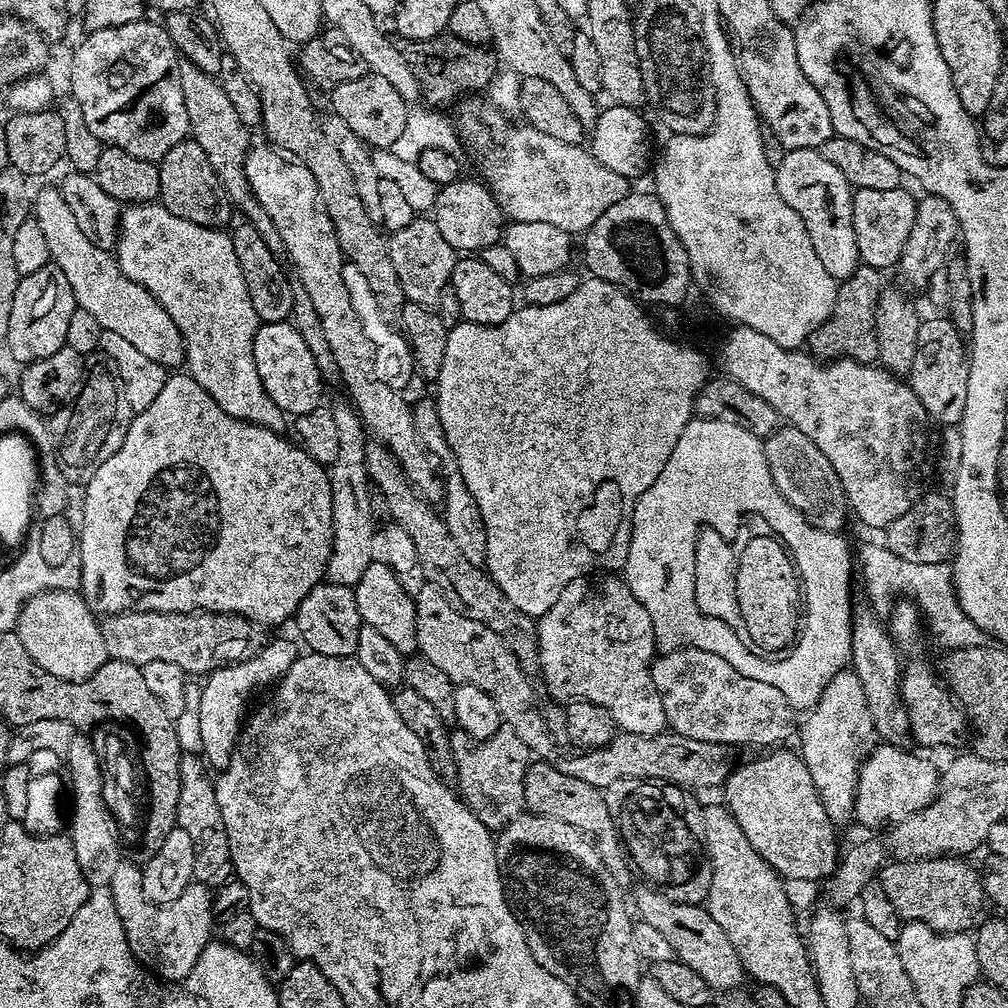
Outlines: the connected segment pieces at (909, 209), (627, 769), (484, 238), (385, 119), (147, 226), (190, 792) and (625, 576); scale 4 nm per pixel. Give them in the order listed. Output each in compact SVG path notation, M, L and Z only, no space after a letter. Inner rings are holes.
M901 186L894 190L866 190L858 188L852 194L852 230L858 254L865 265L879 270L886 270L899 261L906 234L914 222L916 213L915 195L911 196Z
M427 582L421 583L421 585L421 588L415 589L414 592L416 630L418 632L416 646L419 655L434 662L434 666L438 666L438 670L444 671L446 678L450 678L453 684L478 686L478 690L482 690L482 694L490 694L494 706L498 706L501 721L507 727L512 728L514 734L518 734L518 738L522 738L522 742L526 742L529 753L537 761L553 765L562 774L566 774L570 778L579 778L581 782L590 782L590 786L601 790L607 790L610 786L614 786L614 782L623 780L655 780L665 784L679 784L685 790L696 790L692 788L719 789L727 780L728 775L732 773L733 768L737 767L738 759L736 760L735 754L732 753L735 751L729 745L698 742L694 738L677 736L671 730L665 730L659 736L643 736L617 731L615 738L600 748L577 751L575 753L577 756L560 756L561 745L557 744L556 739L552 737L552 729L546 726L543 711L539 707L535 708L528 701L530 678L520 668L514 654L507 649L502 638L494 634L492 630L488 630L486 626L482 626L481 623L474 622L473 619L460 614L444 596L442 590Z
M459 178L439 189L430 217L446 242L460 254L476 254L501 239L506 225L504 209L483 183Z
M365 74L336 85L331 89L330 96L331 111L342 118L342 122L346 122L346 126L350 126L350 130L354 130L356 137L369 149L388 150L394 142L398 142L398 134L402 134L402 126L406 126L410 108L386 78Z
M159 202L130 204L120 213L114 259L122 274L147 290L176 323L184 349L183 363L188 364L187 375L214 398L217 406L239 420L280 430L284 420L286 424L286 413L266 394L252 357L252 338L258 327L254 306L250 306L250 294L246 294L246 282L242 282L232 237L227 231L220 231L219 227L207 228L186 222L186 218L167 212Z
M196 754L180 757L180 789L176 807L176 826L190 834L194 846L193 881L197 884L219 886L229 879L230 842L226 838L226 822L222 822L222 810L218 810L216 785L205 761Z
M693 418L688 421L686 430L682 430L682 438L678 438L666 466L662 466L662 474L654 478L652 485L641 494L634 506L630 546L622 569L622 579L634 594L634 598L638 598L642 606L646 606L646 614L650 614L650 622L654 626L656 643L661 649L671 650L687 646L698 650L710 650L710 654L726 658L726 662L730 662L730 666L734 666L734 670L738 670L738 674L745 678L758 678L758 682L767 682L777 690L782 690L782 698L790 702L793 710L807 710L815 706L833 674L845 671L852 659L854 600L848 597L852 556L841 538L842 536L835 532L815 528L776 491L774 478L770 478L770 466L766 466L761 437L750 434L750 430L742 430L742 426L734 426L734 422Z

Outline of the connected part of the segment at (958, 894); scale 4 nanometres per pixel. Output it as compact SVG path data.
M931 856L925 860L892 860L885 863L878 873L886 898L898 910L901 921L922 922L935 932L968 932L981 919L980 907L986 904L981 873L967 864L967 859L958 856Z

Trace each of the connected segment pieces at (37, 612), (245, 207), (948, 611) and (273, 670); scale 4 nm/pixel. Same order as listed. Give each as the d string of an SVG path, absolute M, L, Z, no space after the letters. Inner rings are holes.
M53 590L32 596L20 608L14 631L32 661L65 682L90 678L94 670L110 659L97 617L72 590Z
M186 59L177 63L176 77L180 80L182 98L186 102L186 114L188 115L188 131L191 139L206 150L206 158L210 158L210 166L216 172L220 180L223 195L232 199L232 204L241 212L243 219L258 230L262 236L262 242L266 244L272 253L280 254L284 251L284 244L280 241L280 235L276 233L274 222L270 222L270 216L256 200L256 195L248 188L248 180L244 176L244 165L242 163L249 147L248 132L249 125L238 118L230 98L226 98L226 90L222 90L219 79L209 72L198 70L196 66Z
M877 546L872 552L872 560L864 564L864 580L872 584L876 596L904 597L918 605L918 611L926 621L926 628L936 635L936 640L944 644L945 649L982 646L986 642L984 631L962 610L956 601L956 591L952 588L952 570L947 563L919 564L906 562L883 546Z
M276 640L273 644L272 641L265 643L260 651L253 652L251 656L238 660L235 664L226 664L215 672L207 673L205 680L208 681L203 681L200 689L198 730L202 733L200 752L209 769L222 770L228 765L246 719L248 699L259 688L264 688L267 684L275 685L297 659L298 651L296 652L295 646L290 641Z

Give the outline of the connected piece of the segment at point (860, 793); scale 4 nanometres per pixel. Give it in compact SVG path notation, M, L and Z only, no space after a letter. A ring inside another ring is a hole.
M880 742L864 759L860 765L860 781L856 784L855 823L883 829L897 824L920 808L925 808L936 795L938 768L930 761L923 760L912 752L903 752L904 750L903 747Z

